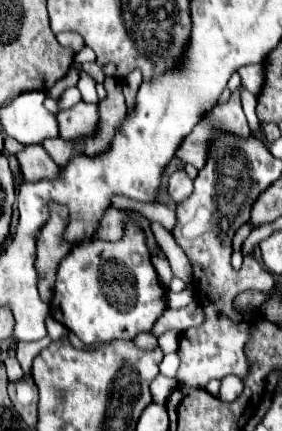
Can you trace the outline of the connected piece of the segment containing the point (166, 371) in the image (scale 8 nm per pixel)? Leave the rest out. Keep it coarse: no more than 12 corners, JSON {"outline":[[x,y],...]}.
{"outline":[[178,353],[164,355],[160,373],[174,377],[178,371]]}

